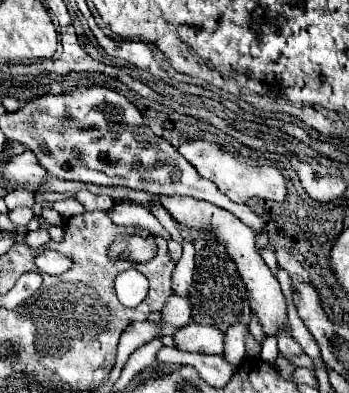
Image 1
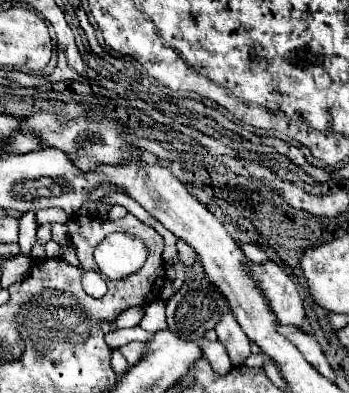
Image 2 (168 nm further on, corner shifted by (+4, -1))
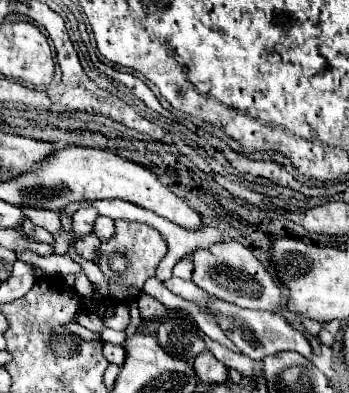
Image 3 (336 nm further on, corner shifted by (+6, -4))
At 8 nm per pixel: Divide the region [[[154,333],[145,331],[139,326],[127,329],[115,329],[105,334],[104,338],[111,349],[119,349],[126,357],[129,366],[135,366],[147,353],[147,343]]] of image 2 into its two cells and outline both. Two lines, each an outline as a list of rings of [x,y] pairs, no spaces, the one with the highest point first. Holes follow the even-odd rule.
[[[135,326],[127,329],[113,328],[112,331],[104,335],[104,338],[108,346],[115,350],[122,346],[126,346],[126,344],[129,344],[130,342],[140,341],[148,343],[149,340],[153,338],[153,334],[154,333],[147,332],[139,326]]]
[[[130,342],[126,346],[119,348],[120,353],[126,357],[129,366],[135,366],[143,358],[143,355],[147,353],[147,343],[146,342]]]

